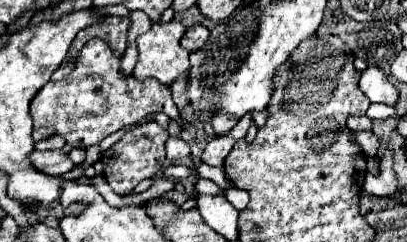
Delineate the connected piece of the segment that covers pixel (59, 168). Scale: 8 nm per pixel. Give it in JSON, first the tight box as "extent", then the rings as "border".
{"extent":[29,149,75,175],"border":[[[59,149],[57,151],[35,151],[29,155],[29,161],[37,171],[47,173],[47,175],[61,175],[75,167],[69,155]]]}

